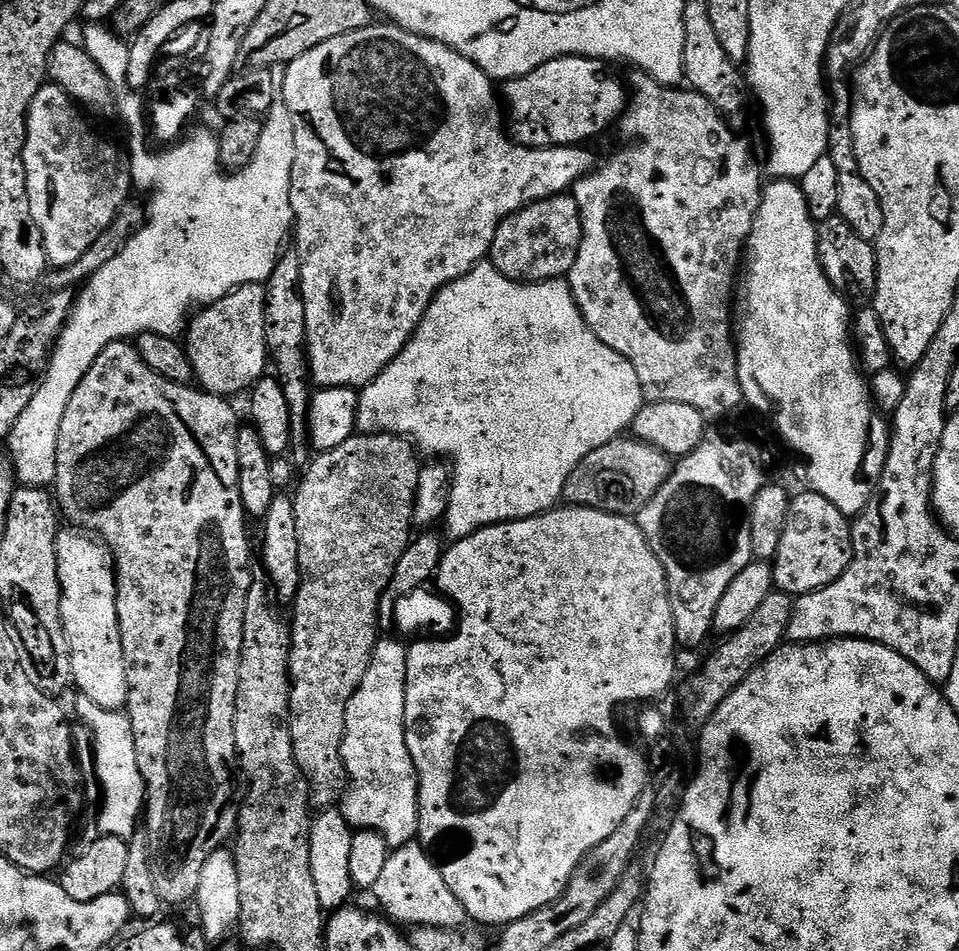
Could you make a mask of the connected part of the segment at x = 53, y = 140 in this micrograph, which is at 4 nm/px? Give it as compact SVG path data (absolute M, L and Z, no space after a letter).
M54 82L45 83L44 87L34 94L34 102L30 102L28 111L28 133L24 147L26 162L26 190L30 194L30 210L34 213L34 222L38 222L38 230L46 242L48 263L52 268L65 268L90 246L106 229L118 214L118 210L130 199L133 191L132 173L129 161L107 140L92 129L92 124L83 116L81 105L71 100Z

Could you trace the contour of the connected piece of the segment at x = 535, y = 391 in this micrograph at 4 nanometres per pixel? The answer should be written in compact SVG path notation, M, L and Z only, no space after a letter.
M491 262L474 266L470 274L446 285L434 298L434 302L430 302L418 330L412 335L410 342L406 342L402 354L398 354L398 358L394 358L394 362L390 362L390 366L386 366L386 370L382 370L378 378L374 378L374 382L359 389L359 394L356 426L361 433L393 432L395 436L411 440L421 453L429 452L429 457L443 458L454 465L452 497L446 517L448 532L453 541L466 538L479 528L489 528L492 524L525 520L531 516L541 516L543 512L551 512L561 503L566 478L574 474L582 458L586 458L586 454L594 454L594 450L598 450L598 446L606 446L606 442L621 439L631 429L638 410L646 402L644 391L638 382L638 374L634 374L634 366L630 366L630 362L626 362L622 354L610 350L610 346L606 346L606 342L602 342L594 334L594 330L586 326L567 279L521 284L519 280L503 276Z

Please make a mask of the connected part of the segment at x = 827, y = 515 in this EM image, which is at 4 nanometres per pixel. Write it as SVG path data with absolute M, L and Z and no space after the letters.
M805 490L805 492L795 493L792 496L792 505L786 514L786 530L782 530L782 543L778 545L778 554L770 562L774 570L774 582L776 583L775 591L784 592L787 596L793 598L798 596L805 596L814 590L822 590L826 586L830 586L830 582L834 582L838 578L842 578L842 574L850 566L854 553L852 551L852 525L849 517L842 514L842 510L838 510L838 506L834 506L834 502L830 502L830 498L822 498L822 494Z

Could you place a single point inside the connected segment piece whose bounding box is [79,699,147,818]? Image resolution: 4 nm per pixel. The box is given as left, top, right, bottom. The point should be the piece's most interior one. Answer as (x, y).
(114, 756)

